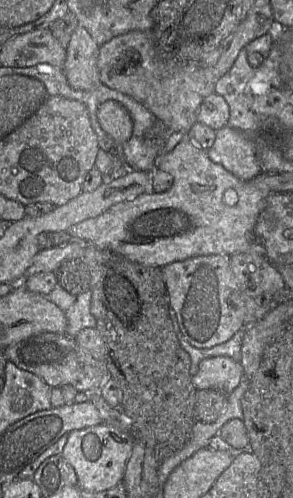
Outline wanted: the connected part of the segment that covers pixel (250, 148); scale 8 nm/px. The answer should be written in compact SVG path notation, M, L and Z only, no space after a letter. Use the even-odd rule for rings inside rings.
M226 126L217 130L215 143L207 154L240 179L252 180L263 173L255 142L234 128Z

